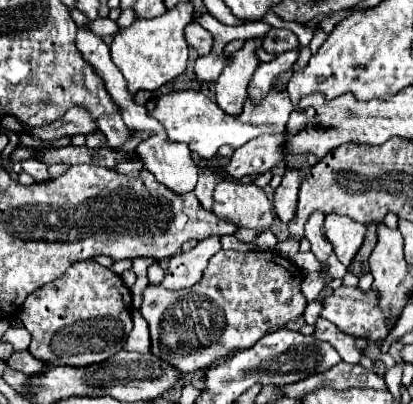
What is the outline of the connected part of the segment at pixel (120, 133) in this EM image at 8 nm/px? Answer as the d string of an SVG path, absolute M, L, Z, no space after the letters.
M110 115L110 117L100 117L96 121L96 125L102 129L102 133L108 139L110 149L120 149L128 139L130 139L130 131L124 125L120 115Z

